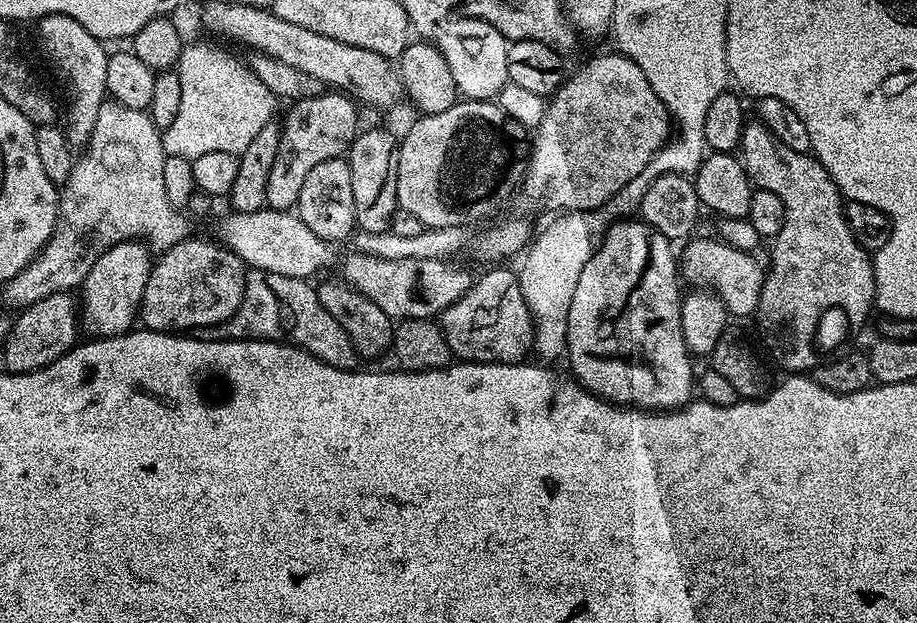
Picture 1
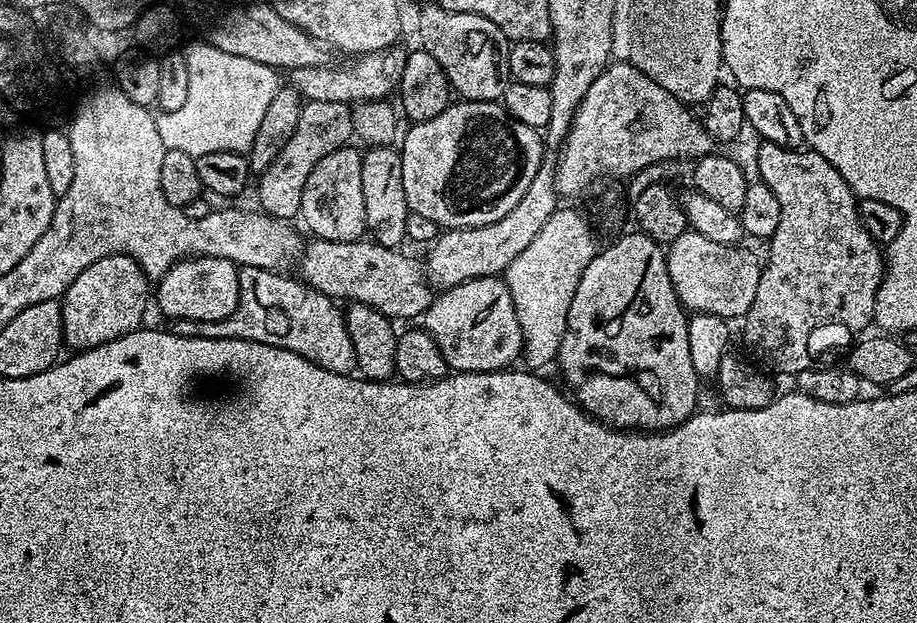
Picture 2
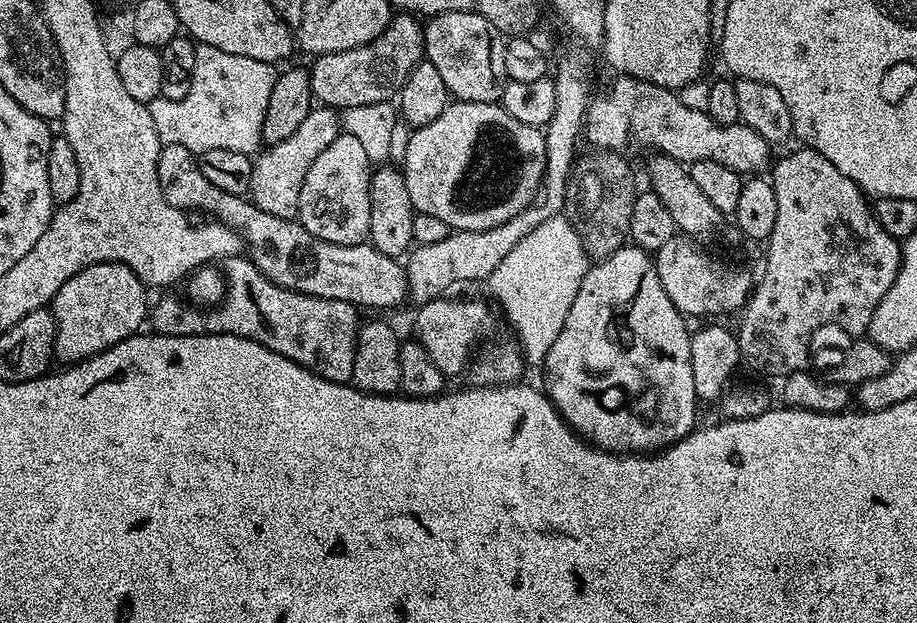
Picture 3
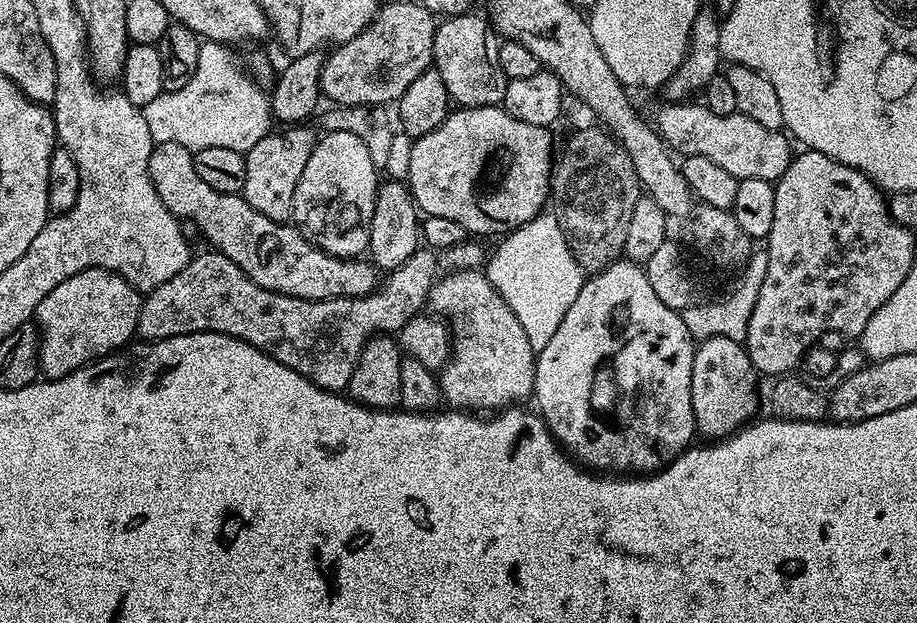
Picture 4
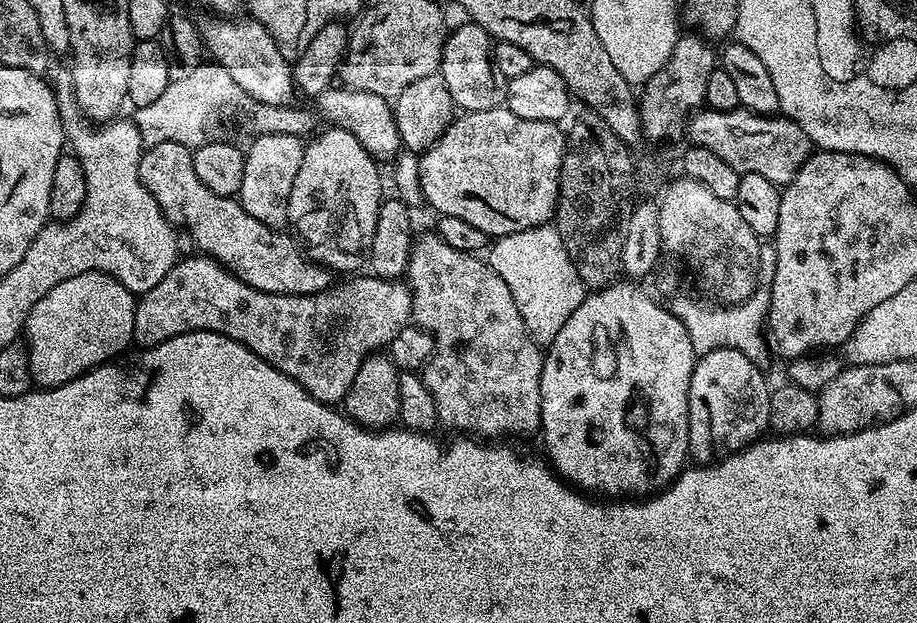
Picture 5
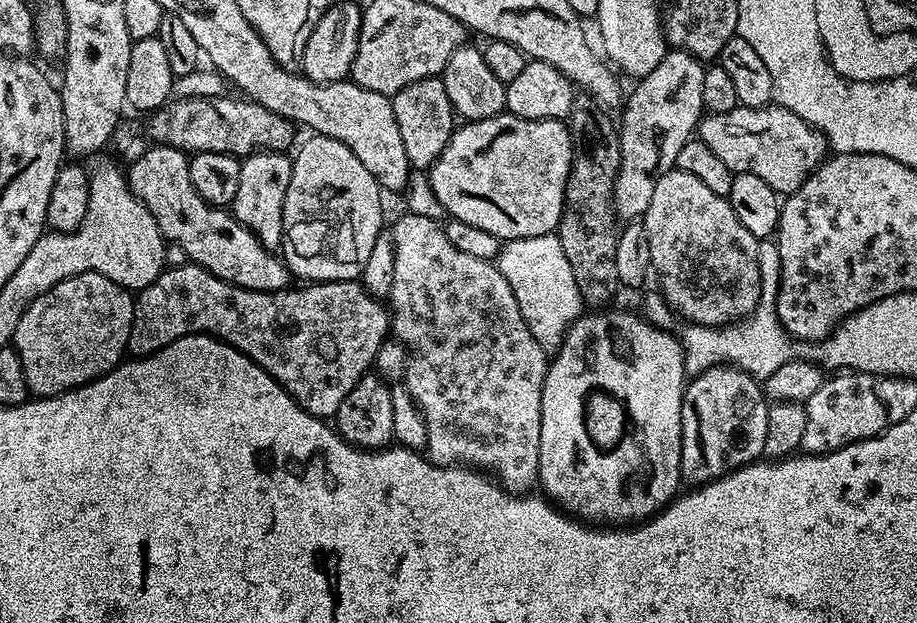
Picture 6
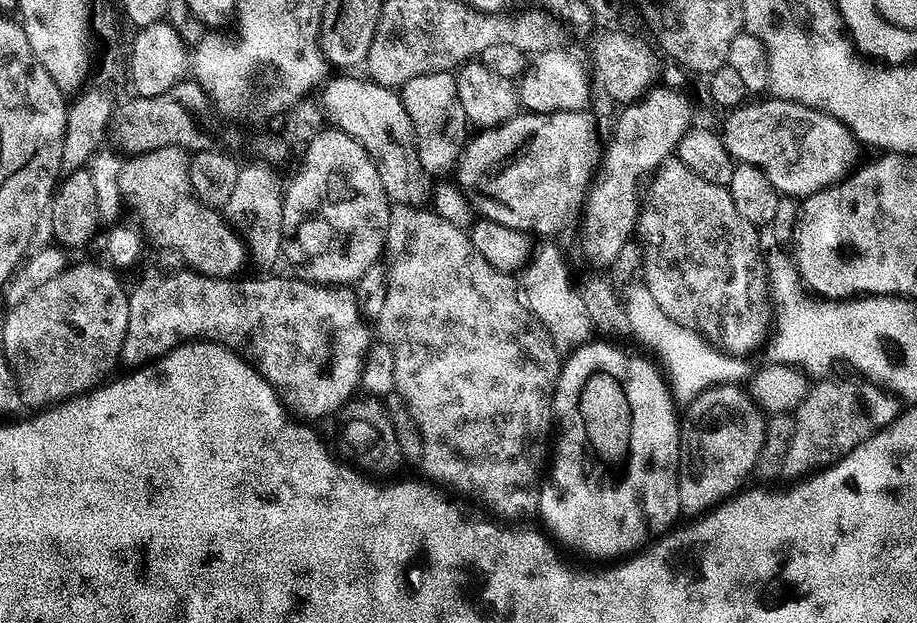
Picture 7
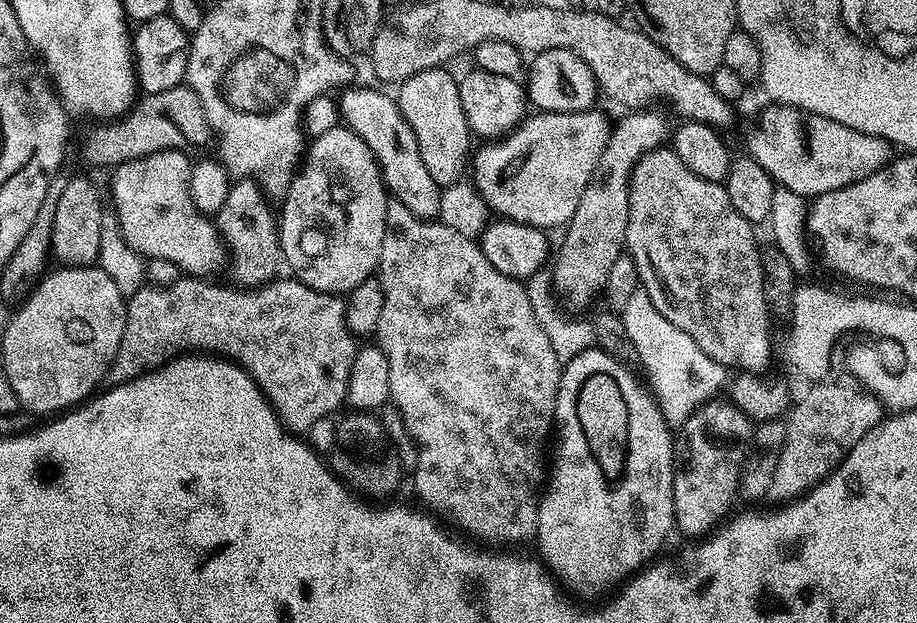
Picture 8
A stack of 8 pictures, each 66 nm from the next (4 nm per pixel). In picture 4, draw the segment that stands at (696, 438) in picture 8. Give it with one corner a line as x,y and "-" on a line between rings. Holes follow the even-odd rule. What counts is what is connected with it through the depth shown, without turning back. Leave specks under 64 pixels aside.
711,337
699,341
690,363
690,398
694,406
696,431
701,437
704,435
712,442
722,440
725,436
739,432
757,415
756,407
760,404
760,396
756,393
758,373
743,343
728,337

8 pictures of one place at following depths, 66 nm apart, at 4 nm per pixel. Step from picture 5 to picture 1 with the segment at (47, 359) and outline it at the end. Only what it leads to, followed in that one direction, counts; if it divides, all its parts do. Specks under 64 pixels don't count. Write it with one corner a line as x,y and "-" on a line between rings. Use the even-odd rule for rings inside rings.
127,240
108,248
93,262
90,274
86,274
78,289
80,322
83,331
89,332
89,337
121,336
137,323
153,263
153,253
147,244
139,240

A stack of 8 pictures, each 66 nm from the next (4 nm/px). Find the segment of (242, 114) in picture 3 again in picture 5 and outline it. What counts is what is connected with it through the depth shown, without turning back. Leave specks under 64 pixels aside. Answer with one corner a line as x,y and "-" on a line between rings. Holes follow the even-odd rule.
202,62
183,76
169,79
166,91
155,102
150,102
150,106
136,108
134,123
147,147
158,146
158,142
178,142
195,150
211,140
221,139
220,127
224,120
232,120
253,108
252,124
257,133
281,132
301,138
311,137
321,127
321,117
313,109
312,113
308,108
296,107
275,108
269,104
256,104
254,107
253,100
244,93
242,86
238,86
238,82
234,82
234,78
230,78
230,73
221,64

